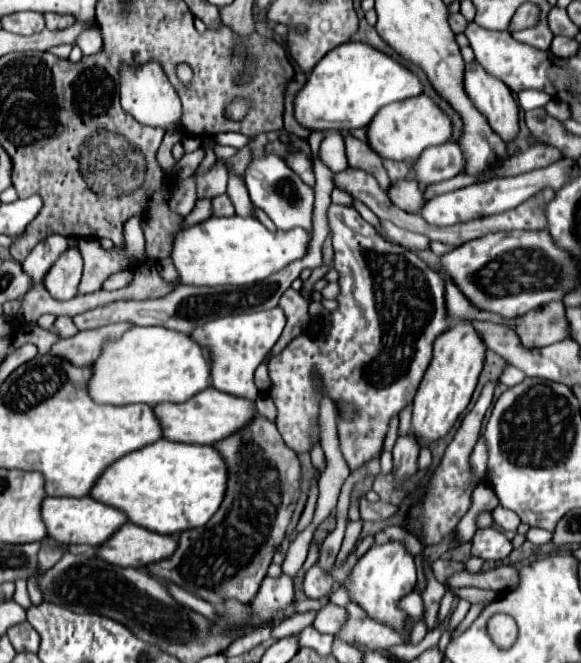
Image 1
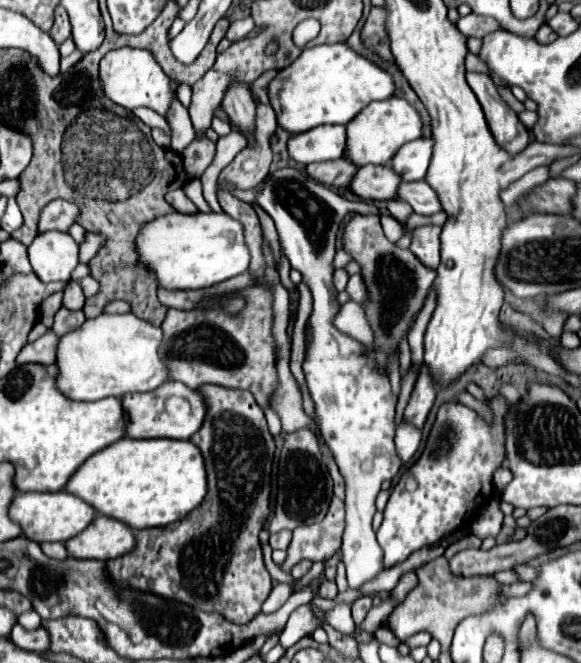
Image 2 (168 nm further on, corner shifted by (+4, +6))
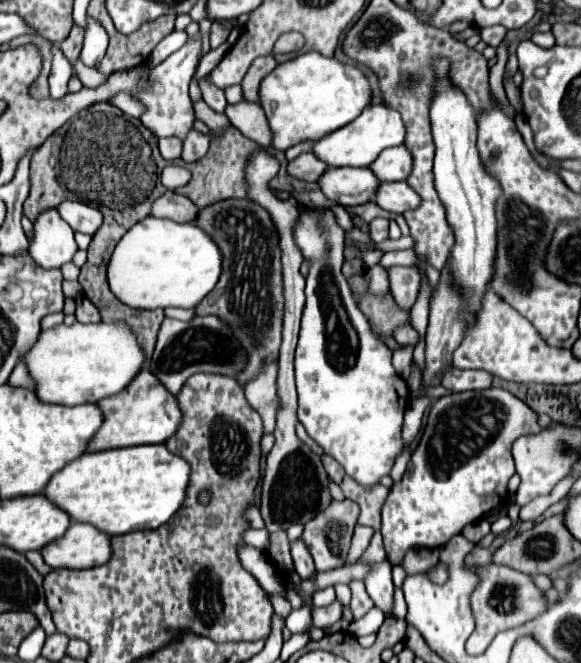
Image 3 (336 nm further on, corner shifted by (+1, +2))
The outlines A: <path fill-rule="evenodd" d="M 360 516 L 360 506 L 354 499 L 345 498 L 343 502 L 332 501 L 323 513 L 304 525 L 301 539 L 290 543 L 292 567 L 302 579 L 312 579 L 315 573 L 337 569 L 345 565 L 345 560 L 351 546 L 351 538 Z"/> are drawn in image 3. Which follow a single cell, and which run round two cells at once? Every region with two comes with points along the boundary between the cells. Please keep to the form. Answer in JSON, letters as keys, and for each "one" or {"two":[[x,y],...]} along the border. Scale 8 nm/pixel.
{"A":{"two":[[301,539],[310,555],[317,570]]}}

